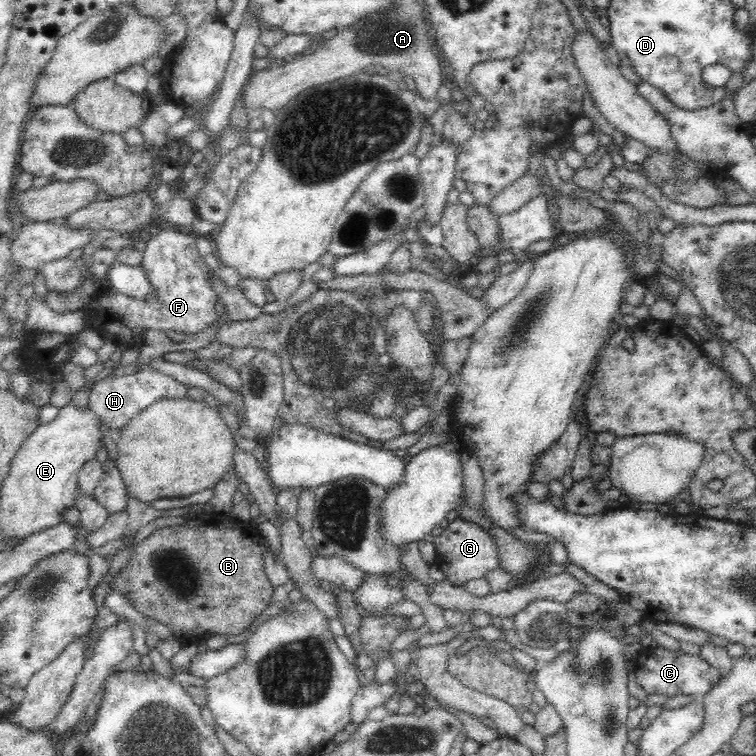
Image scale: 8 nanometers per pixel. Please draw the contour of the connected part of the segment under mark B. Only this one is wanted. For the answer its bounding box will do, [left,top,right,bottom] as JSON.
[110,511,274,638]

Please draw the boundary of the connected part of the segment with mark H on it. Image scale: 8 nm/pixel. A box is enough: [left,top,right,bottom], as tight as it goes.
[89,366,188,430]

